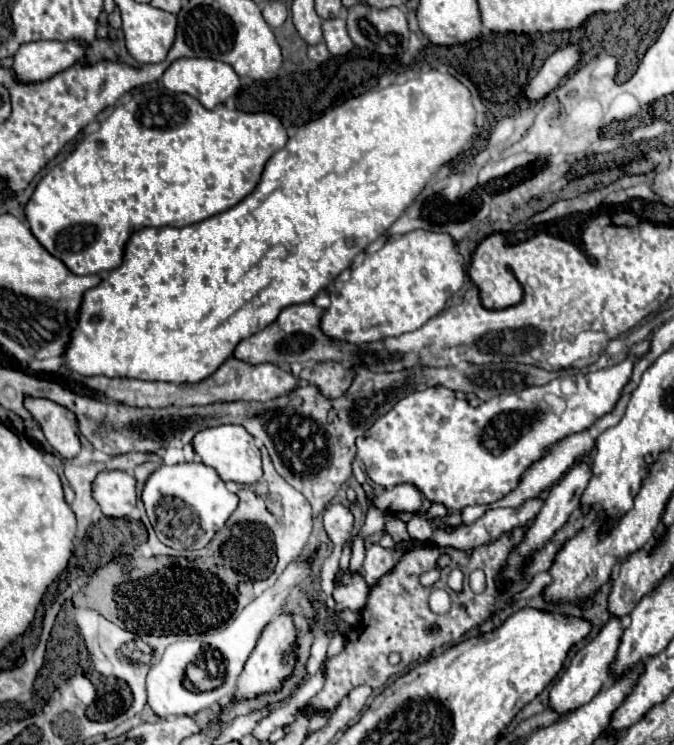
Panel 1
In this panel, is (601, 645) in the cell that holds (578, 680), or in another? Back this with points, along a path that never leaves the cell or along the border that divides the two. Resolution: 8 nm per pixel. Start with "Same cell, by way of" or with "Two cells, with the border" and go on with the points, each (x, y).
Same cell, by way of (578, 679)

